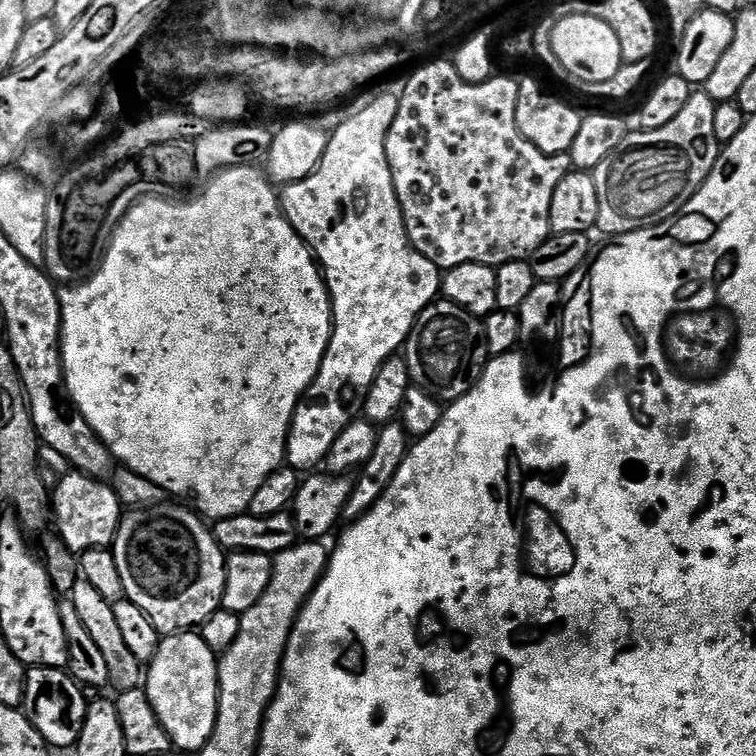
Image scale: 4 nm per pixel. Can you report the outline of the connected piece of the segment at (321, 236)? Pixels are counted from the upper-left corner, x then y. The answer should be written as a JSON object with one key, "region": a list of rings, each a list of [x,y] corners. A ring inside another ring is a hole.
{"region":[[[380,96],[377,100],[372,100],[365,106],[361,112],[353,114],[349,120],[344,120],[328,137],[328,145],[320,159],[320,165],[312,171],[305,180],[299,180],[293,184],[283,185],[282,188],[282,211],[285,218],[290,222],[290,226],[294,226],[294,230],[304,241],[308,243],[312,250],[313,256],[316,258],[317,264],[323,275],[325,284],[328,285],[328,297],[332,299],[332,337],[326,346],[326,354],[320,363],[318,374],[312,379],[312,385],[304,391],[300,397],[300,404],[296,408],[296,413],[292,416],[292,425],[288,431],[288,450],[286,453],[287,467],[297,470],[316,470],[327,461],[330,454],[330,446],[334,446],[334,438],[338,438],[338,434],[342,434],[342,430],[346,430],[348,423],[361,411],[366,394],[370,390],[370,386],[374,382],[374,378],[378,374],[378,370],[386,363],[390,357],[397,355],[407,345],[408,335],[412,333],[414,322],[418,318],[418,314],[422,314],[422,310],[426,310],[426,306],[437,299],[442,292],[442,272],[437,268],[434,262],[430,262],[430,258],[426,258],[420,253],[419,248],[410,242],[408,231],[404,225],[404,215],[402,214],[402,206],[398,202],[398,194],[394,190],[394,178],[390,174],[390,166],[386,158],[386,138],[390,126],[396,117],[396,111],[400,105],[399,99],[393,96]]]}

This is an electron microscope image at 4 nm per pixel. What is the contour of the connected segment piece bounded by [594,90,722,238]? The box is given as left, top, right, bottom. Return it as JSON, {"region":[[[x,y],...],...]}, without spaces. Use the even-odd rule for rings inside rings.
{"region":[[[703,90],[693,91],[690,102],[686,102],[686,107],[674,119],[666,122],[666,126],[658,126],[658,130],[646,130],[645,132],[639,130],[629,131],[628,136],[618,146],[618,150],[613,150],[609,156],[602,158],[602,162],[597,166],[594,173],[596,185],[598,186],[598,218],[596,219],[596,228],[599,231],[604,231],[608,235],[608,238],[619,238],[639,228],[655,228],[663,220],[670,220],[673,216],[679,216],[681,210],[686,206],[688,199],[700,189],[702,182],[706,182],[710,170],[716,165],[716,159],[720,156],[722,145],[720,145],[718,138],[714,134],[714,110],[716,109],[716,105],[717,101],[712,100],[707,92]]]}

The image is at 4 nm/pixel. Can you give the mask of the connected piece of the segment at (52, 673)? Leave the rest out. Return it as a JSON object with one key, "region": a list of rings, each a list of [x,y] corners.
{"region":[[[29,667],[24,677],[24,703],[22,711],[28,721],[42,734],[44,743],[56,748],[75,749],[86,722],[90,703],[85,689],[76,683],[65,669]]]}

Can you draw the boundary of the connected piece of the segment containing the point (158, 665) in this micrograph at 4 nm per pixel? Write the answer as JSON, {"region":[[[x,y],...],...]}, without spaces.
{"region":[[[199,631],[176,632],[161,639],[152,663],[146,668],[146,691],[154,714],[158,714],[158,722],[162,722],[172,739],[173,749],[199,754],[206,746],[218,714],[219,669],[217,653]]]}

